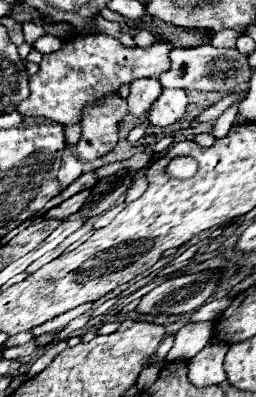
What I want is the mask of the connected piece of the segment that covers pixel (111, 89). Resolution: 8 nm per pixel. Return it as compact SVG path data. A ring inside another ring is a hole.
M108 35L70 37L56 53L44 55L40 71L30 77L30 97L18 105L24 117L48 117L62 125L78 123L82 107L106 93L116 93L122 83L130 83L140 77L160 77L170 69L172 45L158 37L148 47L126 47L118 39Z

